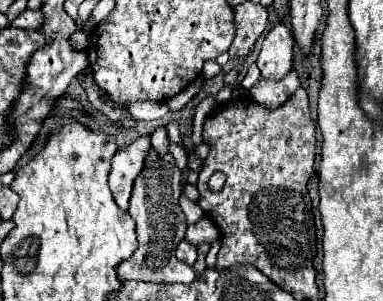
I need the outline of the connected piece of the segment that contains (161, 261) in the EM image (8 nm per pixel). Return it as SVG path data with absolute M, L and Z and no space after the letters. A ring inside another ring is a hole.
M149 149L145 165L133 183L133 193L129 199L129 215L137 223L137 251L117 265L117 275L121 281L151 281L151 283L191 283L197 275L193 269L175 259L175 247L185 235L185 217L179 207L181 195L181 169L175 165L171 153L159 155L155 149Z

